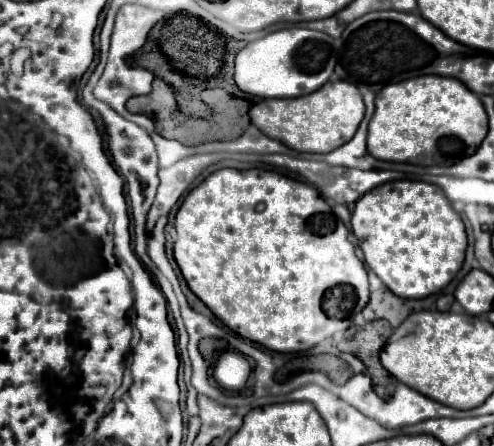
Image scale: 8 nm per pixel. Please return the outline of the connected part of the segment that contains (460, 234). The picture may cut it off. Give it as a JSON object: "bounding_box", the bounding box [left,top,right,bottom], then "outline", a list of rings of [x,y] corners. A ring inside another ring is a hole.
{"bounding_box":[351,181,467,299],"outline":[[[391,181],[361,197],[351,227],[371,271],[399,297],[423,299],[441,291],[461,269],[467,233],[437,185],[423,181]]]}

